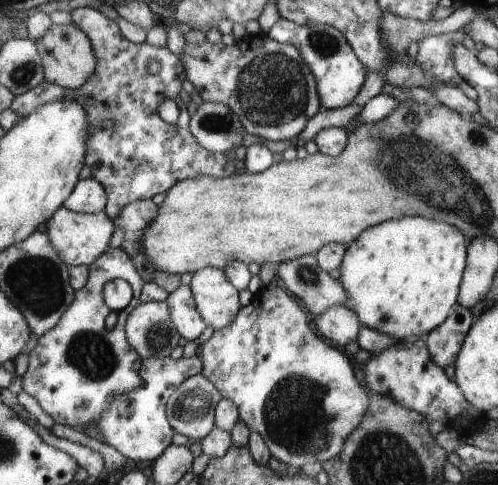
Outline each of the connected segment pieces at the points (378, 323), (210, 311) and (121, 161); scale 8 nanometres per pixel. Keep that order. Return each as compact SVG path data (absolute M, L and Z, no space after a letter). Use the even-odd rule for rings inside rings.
M402 216L369 227L347 246L339 267L342 274L339 280L349 295L345 306L358 316L363 326L377 332L402 341L424 337L440 327L458 304L469 246L468 236L463 230L442 221Z
M207 267L197 271L189 285L199 313L214 330L228 327L241 311L238 289L226 278L222 269Z
M76 8L72 13L73 24L82 29L91 40L92 49L98 62L95 72L78 89L66 89L59 85L48 83L44 80L39 86L24 95L16 95L12 102L12 111L21 118L25 118L31 111L47 101L60 99L76 100L85 106L89 112L89 120L92 120L93 128L90 131L90 140L87 142L87 163L93 168L93 178L100 182L106 189L105 212L113 218L117 212L127 203L152 199L159 193L167 192L180 180L196 176L218 177L220 179L230 177L236 170L236 162L232 162L226 153L212 153L204 149L188 130L188 110L186 104L182 104L178 92L184 82L184 66L182 62L168 50L168 48L155 48L147 43L133 44L124 38L114 20L110 20L98 10L92 8ZM155 60L160 63L158 74L148 72L148 64ZM164 100L173 100L180 109L180 118L177 124L167 124L159 116L159 106Z

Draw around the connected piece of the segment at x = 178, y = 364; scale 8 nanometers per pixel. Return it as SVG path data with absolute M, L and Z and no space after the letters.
M197 355L179 360L170 357L143 359L142 370L139 372L142 383L136 389L116 396L96 422L102 435L101 442L136 462L159 459L171 446L172 436L176 434L168 423L167 404L184 380L202 371L203 360Z

